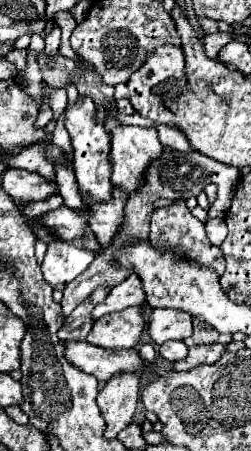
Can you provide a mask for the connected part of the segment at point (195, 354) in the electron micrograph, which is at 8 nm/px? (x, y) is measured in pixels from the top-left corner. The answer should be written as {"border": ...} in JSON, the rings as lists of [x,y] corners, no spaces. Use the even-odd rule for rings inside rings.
{"border":[[[222,343],[190,347],[188,357],[174,363],[174,371],[190,371],[192,367],[198,367],[198,365],[204,365],[204,363],[216,363],[222,357],[224,351],[226,351],[226,345],[222,345]]]}

